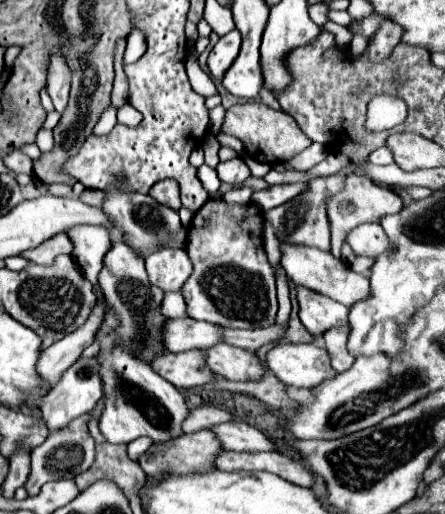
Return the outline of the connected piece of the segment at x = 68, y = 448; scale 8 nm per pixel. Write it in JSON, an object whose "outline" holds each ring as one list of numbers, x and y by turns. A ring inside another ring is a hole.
{"outline":[[100,400,92,412,72,420,68,424,68,428,62,428,60,432,52,432,42,446,32,450,32,472,28,476,28,482,24,484,24,488,28,490,28,496,36,496,46,482,60,480,66,476,74,478,92,466,92,462,94,462,94,440,88,432,88,420,90,420,90,416,96,416,96,418,100,416,100,404,104,404,104,400]]}

